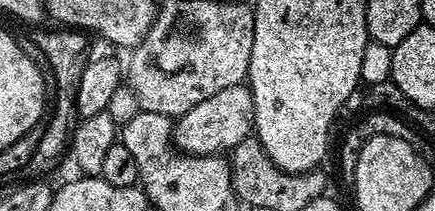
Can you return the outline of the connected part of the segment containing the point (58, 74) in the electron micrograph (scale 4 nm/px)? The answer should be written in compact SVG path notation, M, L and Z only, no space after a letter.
M51 27L45 29L37 37L37 45L41 48L41 53L45 56L44 64L49 64L48 72L51 74L51 81L57 84L57 102L52 102L51 112L48 114L47 122L43 128L43 139L39 139L39 147L35 147L35 155L31 155L31 163L27 163L24 172L30 178L41 179L51 174L58 168L61 160L66 155L66 150L71 144L71 134L75 128L75 114L77 111L77 88L79 79L85 70L87 54L85 54L84 32L76 28Z

